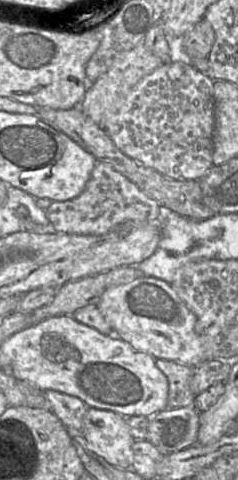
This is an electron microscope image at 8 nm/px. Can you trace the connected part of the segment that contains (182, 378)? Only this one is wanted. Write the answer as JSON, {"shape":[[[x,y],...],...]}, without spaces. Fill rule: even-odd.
{"shape":[[[156,359],[155,364],[168,379],[167,408],[194,407],[196,395],[189,387],[194,367],[164,359]]]}

